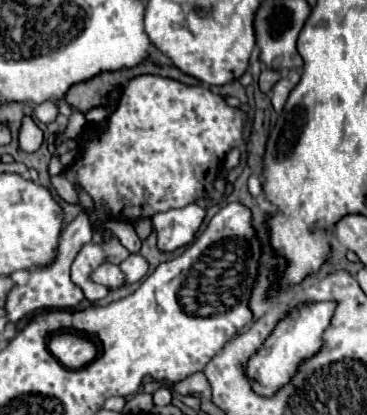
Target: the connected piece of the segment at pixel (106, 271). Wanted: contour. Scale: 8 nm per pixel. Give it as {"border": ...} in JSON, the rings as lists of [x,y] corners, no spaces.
{"border":[[[102,263],[100,267],[96,267],[92,273],[90,273],[90,279],[94,283],[100,283],[100,285],[106,285],[108,289],[118,289],[124,285],[124,273],[120,271],[118,265],[114,263]]]}

